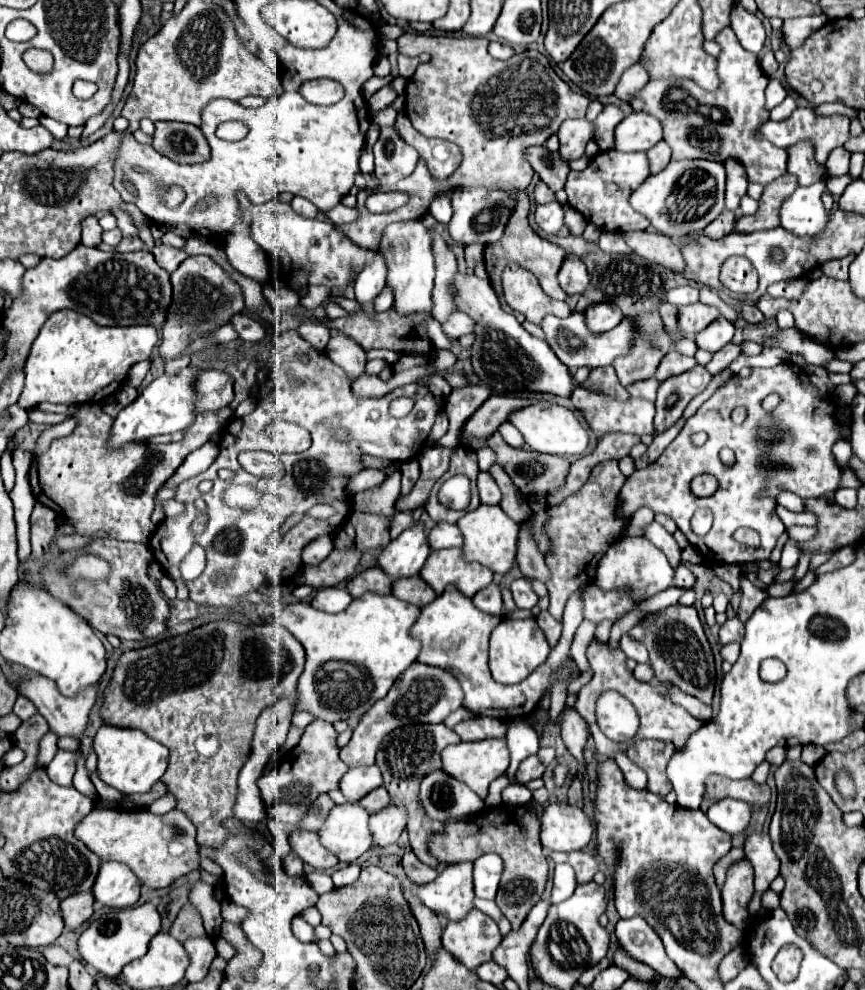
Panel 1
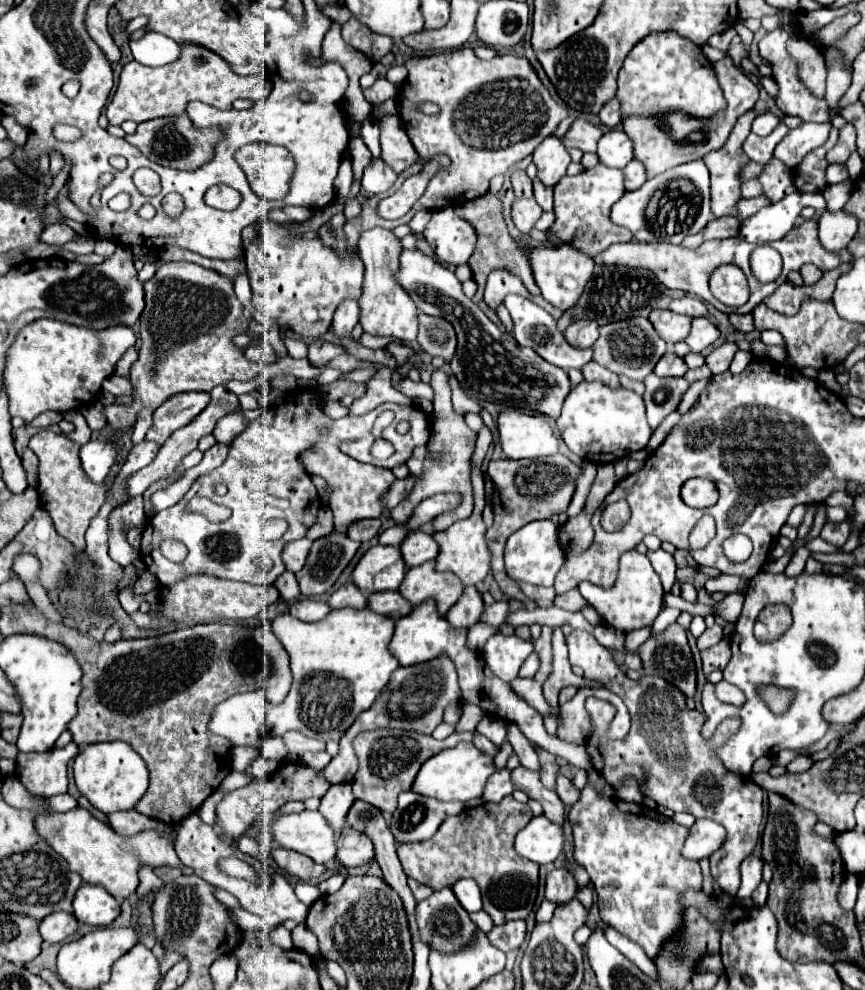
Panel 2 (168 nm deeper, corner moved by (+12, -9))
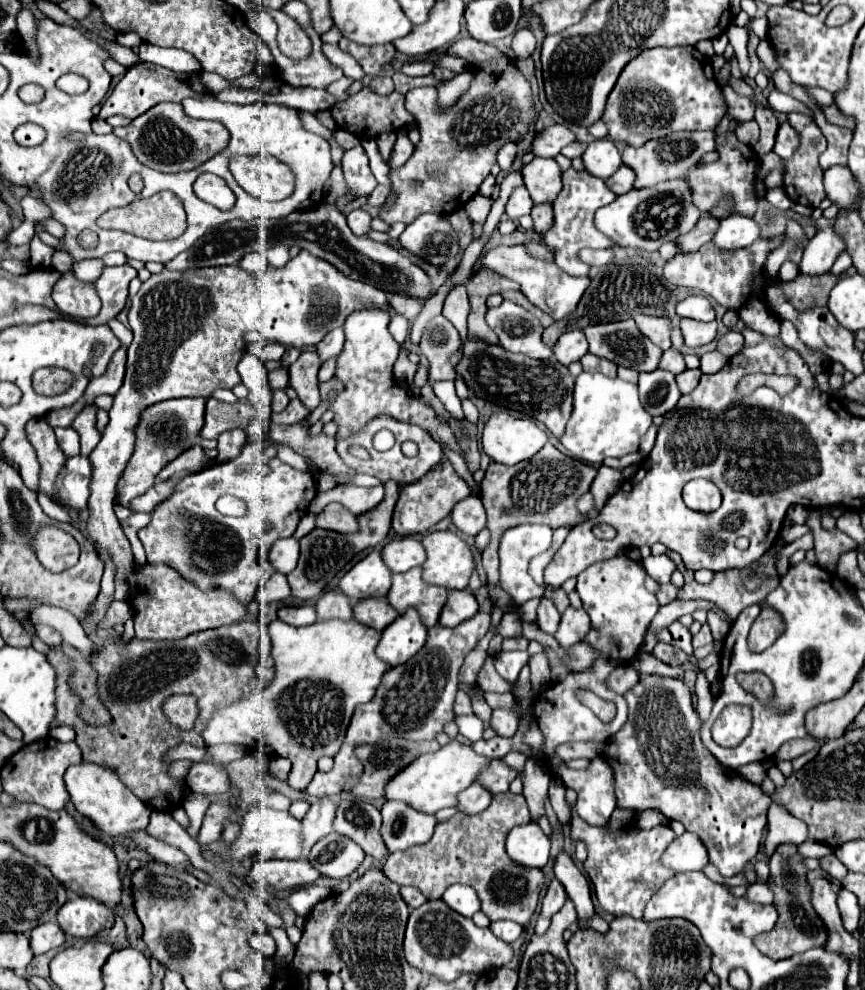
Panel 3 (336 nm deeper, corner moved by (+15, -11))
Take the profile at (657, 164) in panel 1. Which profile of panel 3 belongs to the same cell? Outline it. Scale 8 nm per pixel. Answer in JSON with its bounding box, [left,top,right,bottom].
[608,165,634,195]

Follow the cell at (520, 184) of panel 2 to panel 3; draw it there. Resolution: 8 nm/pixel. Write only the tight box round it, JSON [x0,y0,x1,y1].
[498,145,516,173]

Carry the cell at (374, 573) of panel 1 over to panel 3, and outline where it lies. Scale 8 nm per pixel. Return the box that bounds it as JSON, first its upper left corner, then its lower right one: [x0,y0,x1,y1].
[316,591,354,619]

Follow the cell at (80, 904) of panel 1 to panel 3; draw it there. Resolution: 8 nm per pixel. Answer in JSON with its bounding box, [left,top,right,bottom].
[30,923,66,955]

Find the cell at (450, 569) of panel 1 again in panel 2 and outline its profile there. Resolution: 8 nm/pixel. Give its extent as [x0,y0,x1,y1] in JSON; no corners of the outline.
[399,561,463,615]

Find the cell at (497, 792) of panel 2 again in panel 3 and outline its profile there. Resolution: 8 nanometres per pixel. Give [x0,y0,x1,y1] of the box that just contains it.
[458,781,492,813]

